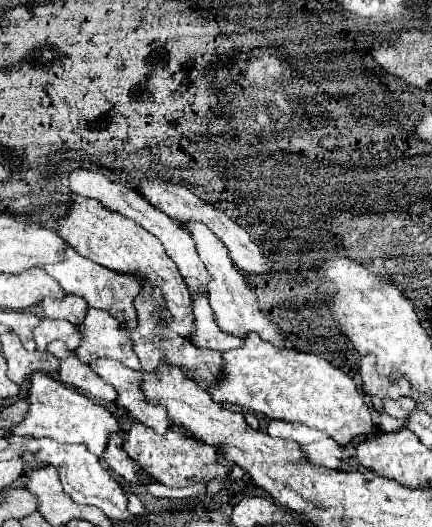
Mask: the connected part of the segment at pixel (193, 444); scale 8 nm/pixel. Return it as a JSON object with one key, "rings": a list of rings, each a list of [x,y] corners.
{"rings":[[[134,423],[130,431],[124,433],[124,451],[130,459],[134,459],[140,469],[144,469],[148,475],[164,483],[166,487],[186,487],[188,481],[192,483],[208,483],[212,477],[226,479],[230,467],[222,465],[218,461],[218,453],[210,445],[200,445],[198,441],[190,439],[178,429],[168,429],[164,435],[154,433],[150,427],[142,423]]]}

